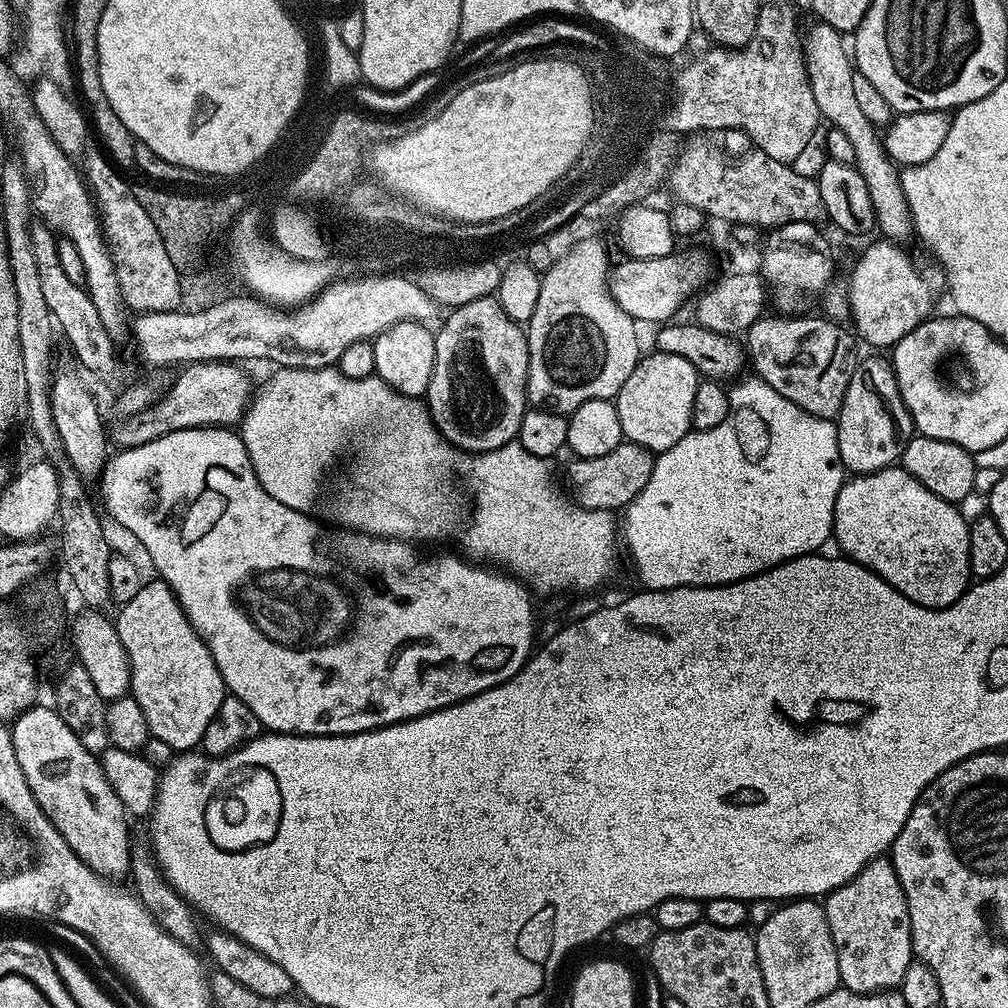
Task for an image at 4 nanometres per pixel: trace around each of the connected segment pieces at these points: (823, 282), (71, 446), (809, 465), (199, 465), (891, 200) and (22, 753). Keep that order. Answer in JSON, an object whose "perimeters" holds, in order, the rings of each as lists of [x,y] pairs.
{"perimeters":[[[[790,222],[781,228],[771,229],[767,233],[764,257],[760,264],[762,275],[781,313],[792,314],[807,302],[808,296],[819,297],[833,283],[832,252],[828,249],[828,240],[819,232],[819,227],[810,222]]],[[[57,371],[51,377],[51,399],[54,423],[61,435],[67,461],[83,478],[98,475],[103,470],[104,463],[105,468],[109,463],[110,444],[106,439],[106,424],[100,421],[100,408],[96,405],[91,390],[84,385],[84,380],[78,373]]],[[[751,378],[752,380],[740,380],[737,379],[736,385],[731,385],[728,388],[728,401],[730,402],[731,410],[728,411],[728,417],[726,422],[722,422],[718,426],[714,426],[710,430],[691,431],[688,435],[684,436],[678,442],[674,442],[674,446],[670,446],[670,450],[659,453],[656,456],[656,465],[654,470],[650,474],[650,482],[646,482],[646,486],[642,486],[642,490],[636,495],[631,502],[628,503],[628,507],[623,509],[622,512],[622,544],[628,547],[628,556],[632,559],[632,568],[636,571],[636,576],[641,580],[643,587],[648,590],[655,590],[658,588],[716,588],[719,584],[733,584],[739,580],[745,580],[751,576],[757,576],[762,574],[766,570],[770,570],[774,566],[779,564],[785,564],[790,562],[794,558],[799,556],[811,556],[819,553],[820,548],[827,540],[833,539],[832,527],[834,526],[834,502],[838,498],[838,490],[844,484],[846,479],[846,469],[842,462],[842,454],[838,454],[838,434],[836,433],[836,425],[831,420],[824,420],[820,416],[810,414],[806,410],[802,410],[798,406],[794,406],[794,402],[790,402],[790,398],[782,398],[782,394],[778,394],[778,390],[774,390],[774,386],[770,386],[766,381],[759,378]]],[[[231,427],[183,428],[182,430],[174,430],[171,432],[170,441],[171,440],[172,460],[120,460],[116,465],[113,463],[111,465],[111,468],[113,467],[112,488],[116,492],[106,493],[104,496],[104,504],[108,507],[109,514],[144,547],[145,554],[152,559],[152,564],[156,567],[155,575],[159,577],[159,579],[165,580],[170,586],[172,593],[178,598],[178,602],[182,606],[186,618],[192,624],[192,629],[206,642],[206,646],[210,650],[210,654],[222,674],[225,689],[227,689],[231,695],[238,697],[242,702],[246,702],[246,706],[250,706],[250,710],[254,710],[258,722],[267,729],[268,732],[286,732],[298,736],[352,736],[355,732],[372,732],[376,728],[385,728],[391,724],[400,724],[403,720],[413,720],[419,716],[425,716],[427,712],[433,712],[439,708],[445,708],[451,704],[468,700],[471,696],[477,696],[486,690],[490,690],[496,684],[506,682],[514,674],[518,674],[518,670],[522,670],[522,666],[528,661],[528,657],[533,655],[534,647],[532,648],[532,643],[536,640],[536,608],[532,605],[534,596],[515,576],[505,574],[500,570],[493,570],[488,566],[477,566],[473,561],[460,554],[451,556],[450,553],[444,552],[441,556],[419,556],[419,554],[412,549],[415,547],[413,547],[409,541],[393,540],[383,536],[371,536],[365,532],[354,532],[345,530],[339,526],[329,526],[327,523],[310,517],[304,512],[290,510],[290,506],[282,506],[282,502],[278,502],[278,498],[270,498],[270,494],[266,494],[266,490],[258,482],[258,478],[252,469],[252,463],[248,457],[244,440],[240,436],[239,431],[233,430]]],[[[813,23],[813,28],[807,29],[803,37],[804,65],[808,67],[808,81],[814,90],[814,102],[818,102],[821,117],[831,127],[842,130],[846,138],[854,145],[856,167],[866,178],[866,190],[870,190],[870,202],[874,202],[876,228],[881,237],[893,242],[904,242],[909,235],[913,235],[912,215],[910,206],[906,202],[906,194],[902,194],[900,181],[901,169],[888,157],[884,150],[881,133],[877,125],[866,118],[866,113],[860,109],[854,95],[854,60],[844,49],[841,33],[834,31],[829,24]]],[[[33,706],[11,721],[12,745],[22,766],[26,786],[50,822],[66,838],[70,850],[78,854],[99,876],[124,878],[132,867],[133,837],[128,837],[129,813],[114,794],[97,753],[86,750],[74,730],[62,722],[55,707]]]]}

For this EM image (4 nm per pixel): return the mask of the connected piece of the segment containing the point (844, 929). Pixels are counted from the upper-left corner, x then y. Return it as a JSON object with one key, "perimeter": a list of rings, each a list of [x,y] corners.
{"perimeter":[[[891,859],[871,860],[854,879],[823,897],[822,903],[826,922],[830,926],[834,950],[838,954],[841,985],[852,992],[865,994],[899,989],[902,974],[906,974],[906,966],[912,964],[914,953],[906,894],[898,882],[898,874],[894,874]]]}

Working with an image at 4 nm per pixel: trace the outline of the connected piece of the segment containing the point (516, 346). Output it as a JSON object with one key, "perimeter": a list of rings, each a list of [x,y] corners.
{"perimeter":[[[477,302],[475,304],[464,304],[447,313],[448,318],[443,322],[440,330],[435,331],[435,362],[430,386],[426,393],[428,413],[436,423],[436,428],[456,448],[463,448],[466,452],[489,452],[498,450],[502,446],[513,443],[520,435],[522,418],[528,409],[528,376],[529,376],[529,344],[525,329],[517,325],[495,302]]]}

